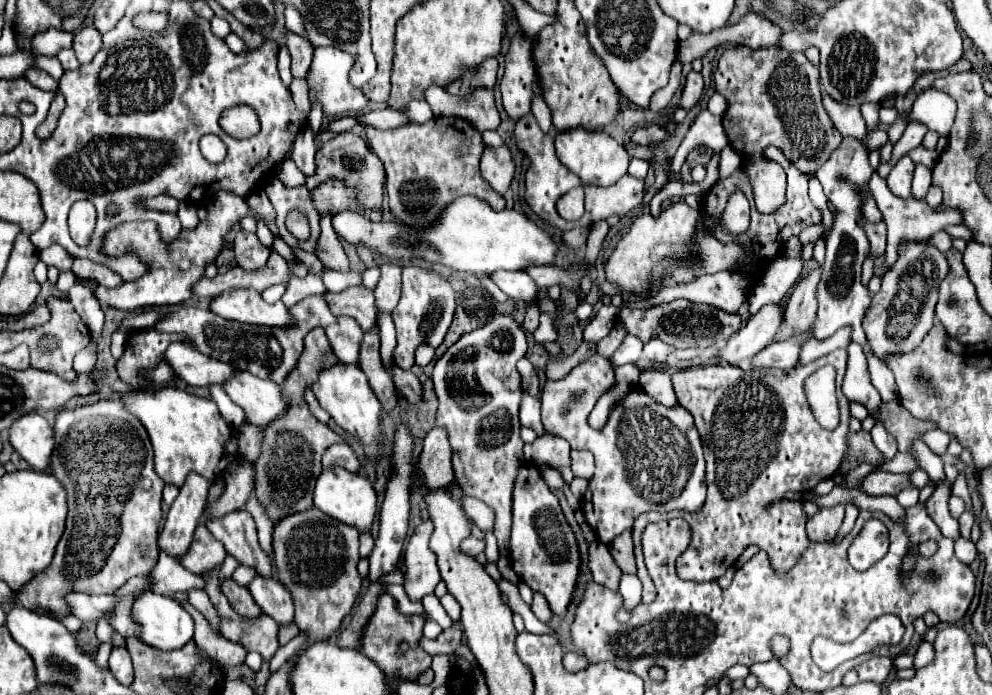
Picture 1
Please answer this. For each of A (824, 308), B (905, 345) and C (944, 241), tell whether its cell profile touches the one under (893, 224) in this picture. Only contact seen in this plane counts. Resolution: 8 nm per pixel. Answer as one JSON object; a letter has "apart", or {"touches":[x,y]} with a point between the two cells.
{"A":{"touches":[868,179]},"B":{"touches":[900,247]},"C":{"touches":[933,234]}}

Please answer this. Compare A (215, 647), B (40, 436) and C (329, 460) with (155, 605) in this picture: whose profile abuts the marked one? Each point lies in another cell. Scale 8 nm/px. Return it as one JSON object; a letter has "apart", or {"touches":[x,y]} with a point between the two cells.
{"A":{"touches":[191,617]},"B":"apart","C":"apart"}

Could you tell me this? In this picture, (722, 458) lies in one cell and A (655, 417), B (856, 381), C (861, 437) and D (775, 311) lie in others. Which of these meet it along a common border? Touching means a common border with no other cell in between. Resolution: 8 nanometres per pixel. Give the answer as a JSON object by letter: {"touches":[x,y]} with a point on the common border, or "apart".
{"A":{"touches":[704,461]},"B":{"touches":[845,375]},"C":{"touches":[846,441]},"D":{"touches":[735,366]}}

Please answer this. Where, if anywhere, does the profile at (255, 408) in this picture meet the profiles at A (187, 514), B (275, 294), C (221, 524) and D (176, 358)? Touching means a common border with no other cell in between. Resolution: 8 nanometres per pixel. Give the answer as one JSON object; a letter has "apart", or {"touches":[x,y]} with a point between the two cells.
{"A":"apart","B":"apart","C":"apart","D":{"touches":[231,377]}}

